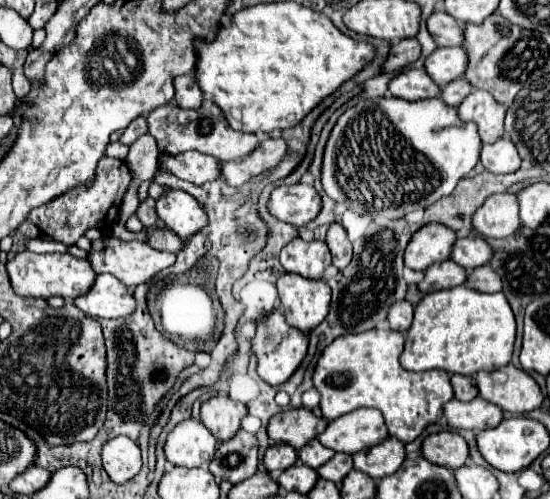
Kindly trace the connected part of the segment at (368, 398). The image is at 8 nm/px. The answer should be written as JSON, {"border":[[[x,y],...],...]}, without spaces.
{"border":[[[367,330],[333,340],[321,354],[313,382],[321,394],[321,412],[326,422],[357,408],[377,408],[383,412],[389,434],[403,444],[413,442],[429,424],[437,424],[443,406],[453,398],[449,374],[443,370],[407,372],[399,364],[403,334],[393,330]]]}

